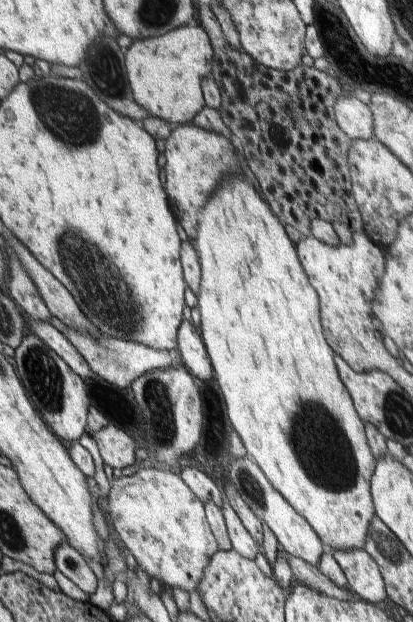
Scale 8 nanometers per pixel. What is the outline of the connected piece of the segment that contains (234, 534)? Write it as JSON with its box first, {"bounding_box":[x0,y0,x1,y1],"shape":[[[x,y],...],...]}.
{"bounding_box":[221,498,262,560],"shape":[[[224,498],[224,505],[221,508],[232,550],[249,560],[254,560],[262,552],[261,547],[256,544],[251,534],[245,529],[227,499]]]}

